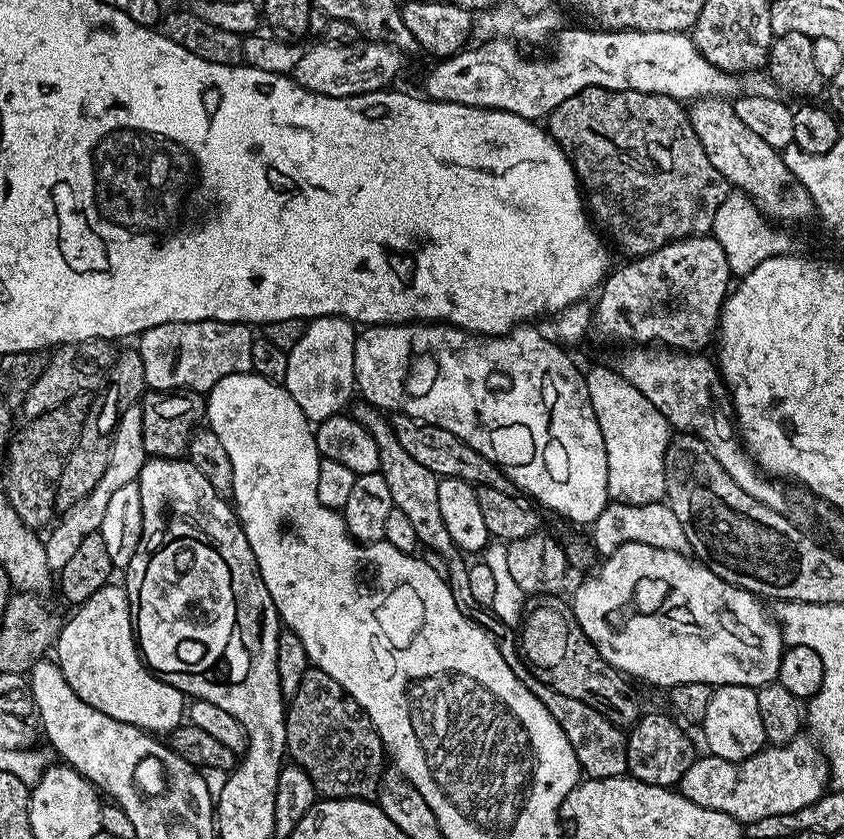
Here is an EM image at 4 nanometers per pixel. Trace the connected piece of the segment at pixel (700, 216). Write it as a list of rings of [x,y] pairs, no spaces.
[[[587,88],[574,94],[574,98],[566,98],[562,106],[555,108],[546,117],[546,131],[549,136],[555,138],[556,145],[566,153],[573,170],[576,171],[576,179],[580,181],[582,195],[591,219],[605,233],[608,231],[629,252],[627,254],[629,257],[645,256],[670,242],[684,240],[687,236],[711,233],[714,214],[718,214],[718,206],[722,206],[724,199],[730,195],[728,181],[722,178],[722,174],[718,174],[718,170],[714,170],[714,166],[710,166],[710,158],[706,158],[706,150],[702,150],[702,142],[698,142],[698,134],[694,130],[691,115],[686,111],[685,105],[679,100],[671,100],[669,96],[659,96],[649,92],[615,92],[605,88]]]

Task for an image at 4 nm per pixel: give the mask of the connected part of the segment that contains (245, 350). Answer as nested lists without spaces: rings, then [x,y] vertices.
[[[203,320],[166,322],[140,333],[138,351],[142,358],[144,382],[160,394],[187,390],[207,394],[222,378],[252,372],[253,329],[246,324]]]

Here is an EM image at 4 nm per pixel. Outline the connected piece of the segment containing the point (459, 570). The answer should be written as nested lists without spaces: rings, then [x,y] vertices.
[[[367,402],[359,403],[351,405],[350,415],[368,431],[370,438],[374,438],[374,442],[378,442],[379,472],[382,478],[386,478],[386,487],[390,490],[392,506],[402,510],[402,514],[406,514],[406,519],[414,526],[417,541],[423,547],[425,544],[434,555],[444,559],[444,564],[448,567],[446,579],[454,594],[454,602],[458,610],[462,610],[464,616],[473,620],[482,631],[492,637],[506,666],[510,666],[510,670],[514,670],[516,677],[531,690],[534,698],[538,698],[538,702],[542,702],[542,706],[546,706],[550,714],[554,714],[554,718],[560,723],[562,730],[568,736],[568,741],[572,744],[574,754],[580,763],[580,771],[585,777],[601,780],[625,775],[628,771],[626,758],[628,738],[625,729],[614,726],[614,722],[610,722],[610,718],[606,718],[594,706],[586,706],[586,702],[578,702],[578,698],[566,698],[566,694],[558,694],[558,690],[546,686],[546,682],[538,682],[535,672],[528,667],[518,647],[517,633],[503,624],[489,609],[474,602],[474,593],[470,591],[468,577],[469,561],[465,553],[461,552],[460,547],[450,538],[449,532],[446,531],[446,522],[442,522],[442,513],[438,506],[440,480],[430,470],[426,470],[426,466],[422,466],[415,458],[410,458],[406,450],[402,450],[402,445],[392,429],[391,419],[381,409]]]

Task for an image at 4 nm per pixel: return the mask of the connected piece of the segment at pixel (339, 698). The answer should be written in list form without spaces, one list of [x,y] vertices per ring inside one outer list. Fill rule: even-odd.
[[[310,666],[302,674],[298,692],[286,708],[286,752],[314,782],[326,800],[372,800],[379,793],[380,778],[386,771],[386,753],[372,719],[321,668]]]

